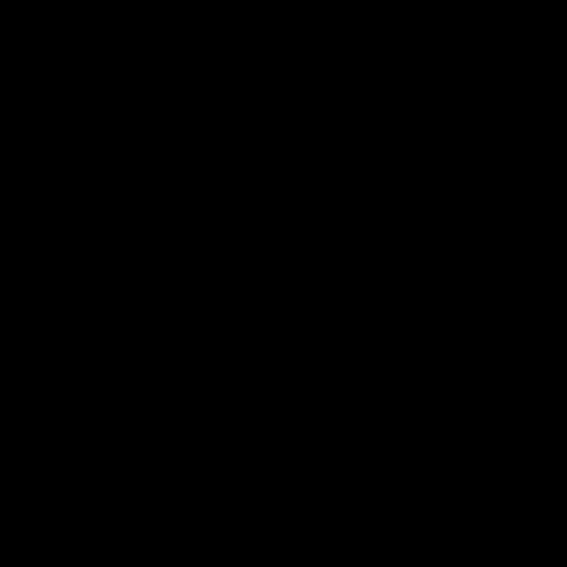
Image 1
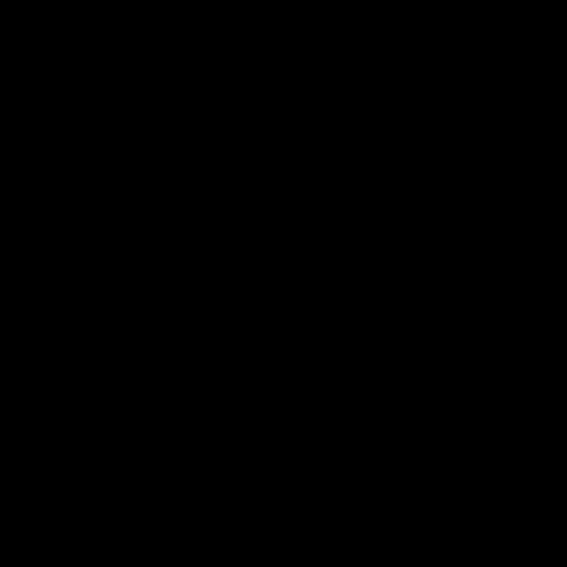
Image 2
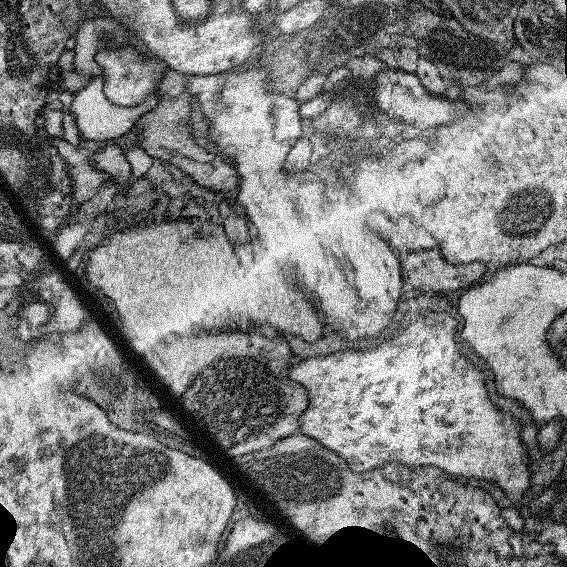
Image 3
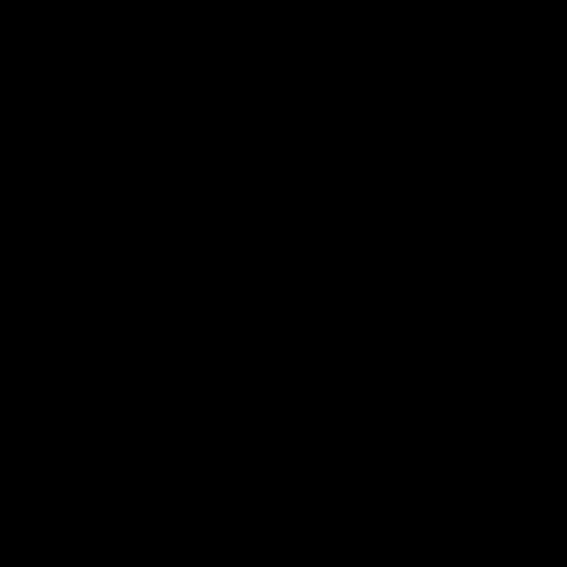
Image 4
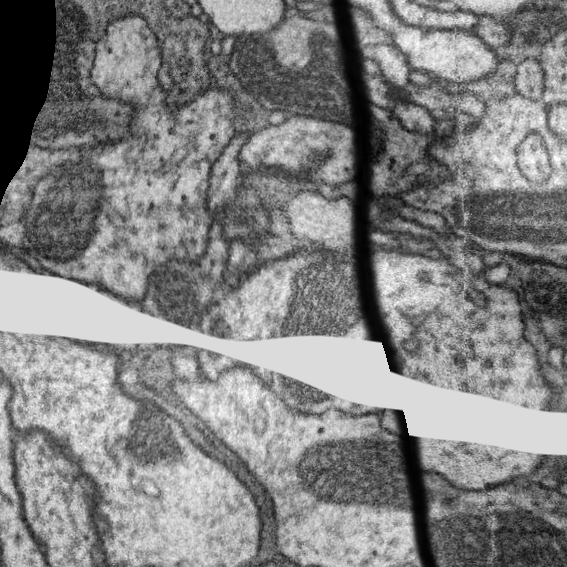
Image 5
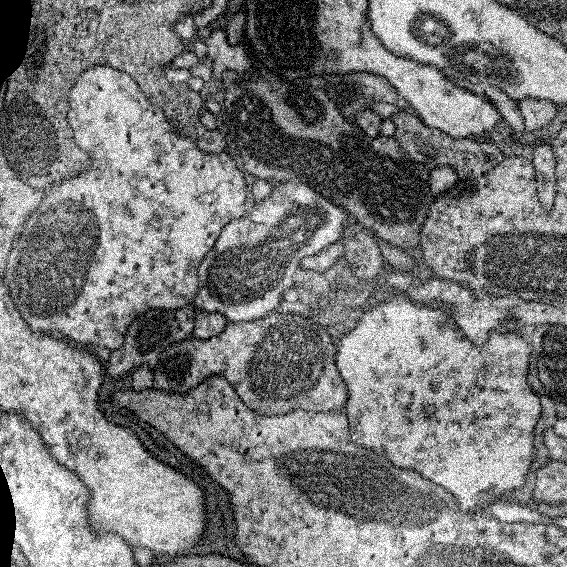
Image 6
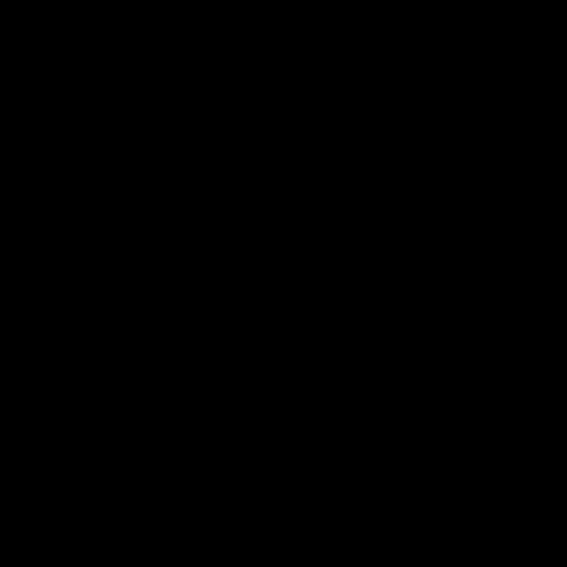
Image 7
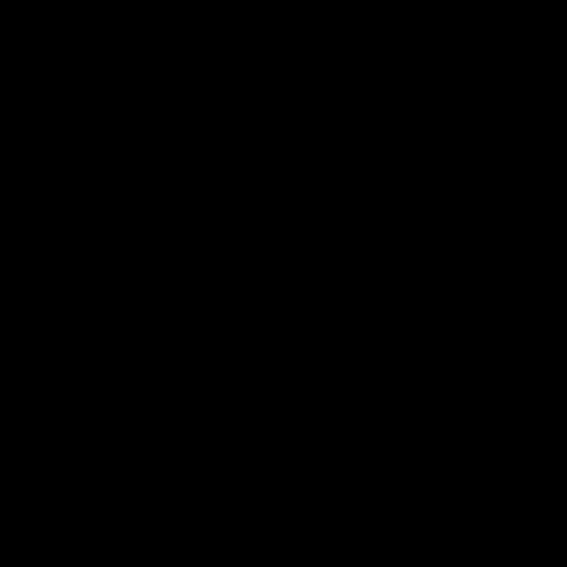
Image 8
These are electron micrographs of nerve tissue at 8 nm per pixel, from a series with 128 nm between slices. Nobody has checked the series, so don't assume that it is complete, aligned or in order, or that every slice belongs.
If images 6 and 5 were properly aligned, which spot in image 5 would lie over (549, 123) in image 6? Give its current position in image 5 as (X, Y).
(533, 51)

